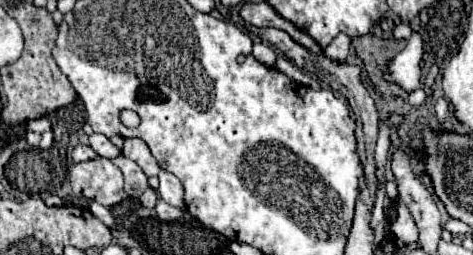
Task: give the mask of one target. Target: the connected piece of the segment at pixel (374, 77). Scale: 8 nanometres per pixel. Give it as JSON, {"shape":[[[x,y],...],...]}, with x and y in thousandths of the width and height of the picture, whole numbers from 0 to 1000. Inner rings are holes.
{"shape":[[[774,133],[774,141],[761,141],[761,149],[748,149],[744,157],[744,180],[753,196],[753,212],[765,227],[774,275],[778,275],[778,298],[786,314],[786,329],[795,337],[795,353],[812,376],[850,376],[850,384],[863,384],[863,361],[837,329],[820,329],[820,322],[808,322],[808,267],[812,251],[833,220],[833,196],[837,196],[837,173],[833,157],[816,157],[816,149],[799,149],[791,133]]]}

